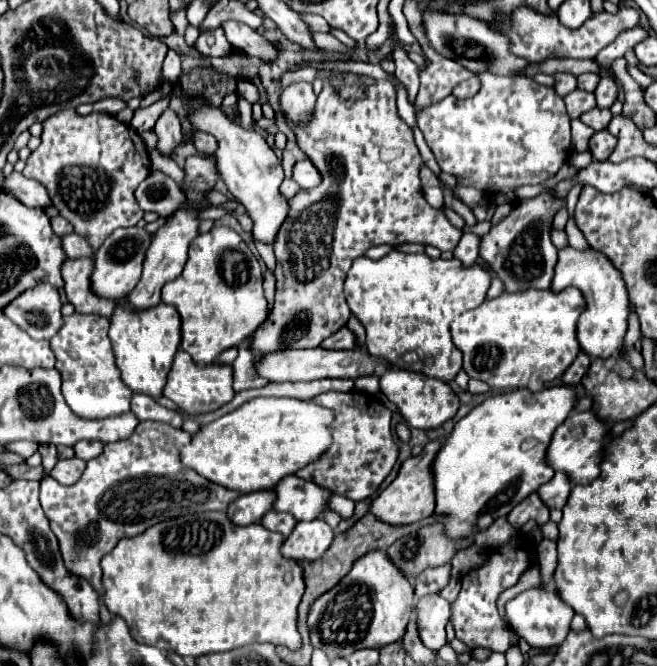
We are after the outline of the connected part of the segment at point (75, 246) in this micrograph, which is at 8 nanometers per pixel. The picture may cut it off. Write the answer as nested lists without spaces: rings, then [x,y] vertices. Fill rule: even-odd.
[[[71,232],[69,236],[61,238],[61,248],[65,250],[67,258],[81,258],[81,256],[93,256],[93,248],[87,244],[85,238]]]

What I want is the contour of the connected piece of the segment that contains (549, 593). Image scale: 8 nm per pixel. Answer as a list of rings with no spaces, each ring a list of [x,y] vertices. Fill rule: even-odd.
[[[529,588],[505,604],[505,618],[507,624],[519,634],[519,638],[523,638],[531,648],[551,650],[561,646],[561,642],[567,638],[571,630],[569,626],[573,620],[573,610],[559,598],[555,590]]]

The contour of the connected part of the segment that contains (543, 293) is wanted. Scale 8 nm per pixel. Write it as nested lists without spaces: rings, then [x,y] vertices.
[[[565,288],[559,294],[551,290],[527,290],[527,292],[503,292],[501,296],[483,302],[475,310],[467,310],[451,322],[453,344],[463,352],[463,370],[469,378],[481,380],[497,390],[527,388],[529,378],[535,374],[541,382],[559,378],[579,354],[579,342],[575,338],[575,324],[585,308],[585,300],[577,288]]]

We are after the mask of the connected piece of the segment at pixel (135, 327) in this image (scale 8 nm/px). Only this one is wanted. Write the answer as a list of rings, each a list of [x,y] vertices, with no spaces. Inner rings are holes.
[[[119,298],[115,312],[111,316],[109,340],[113,344],[113,352],[115,352],[123,382],[133,392],[143,392],[151,398],[159,398],[167,382],[173,356],[179,350],[179,342],[181,342],[179,312],[173,306],[163,302],[147,310],[135,310],[127,302],[127,298]]]

